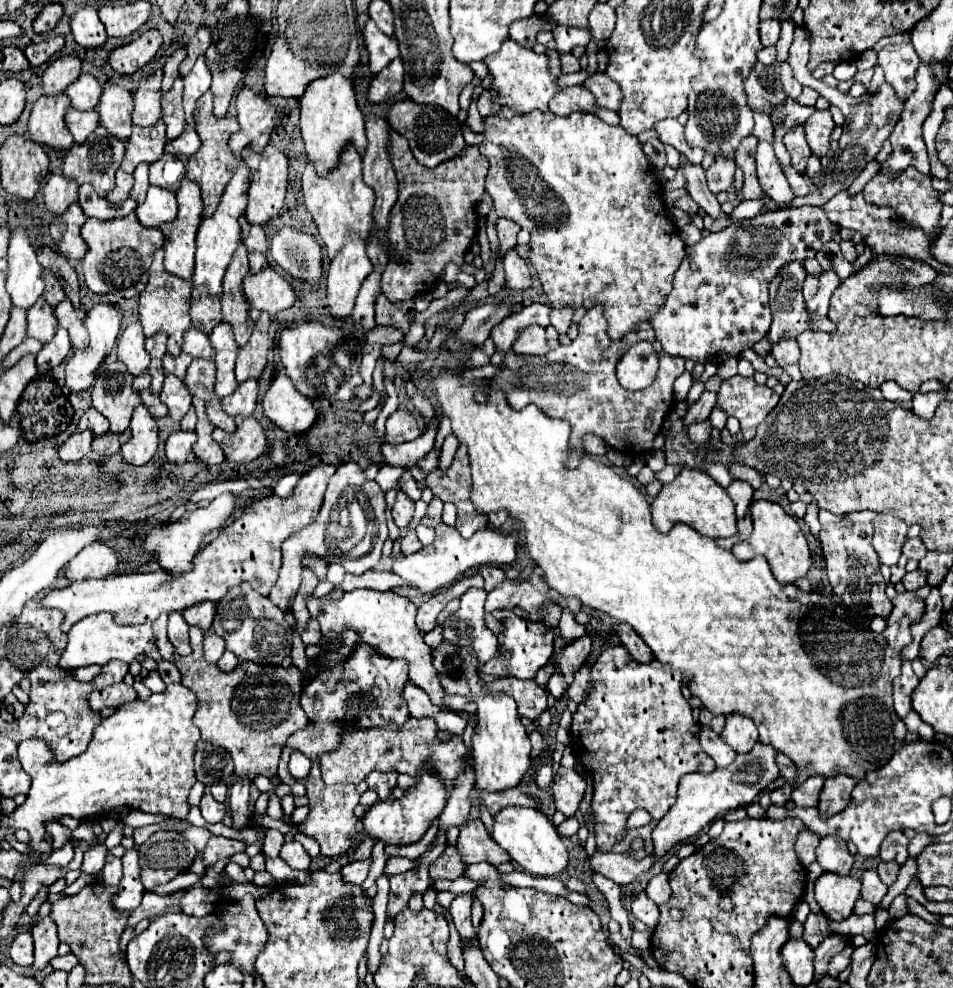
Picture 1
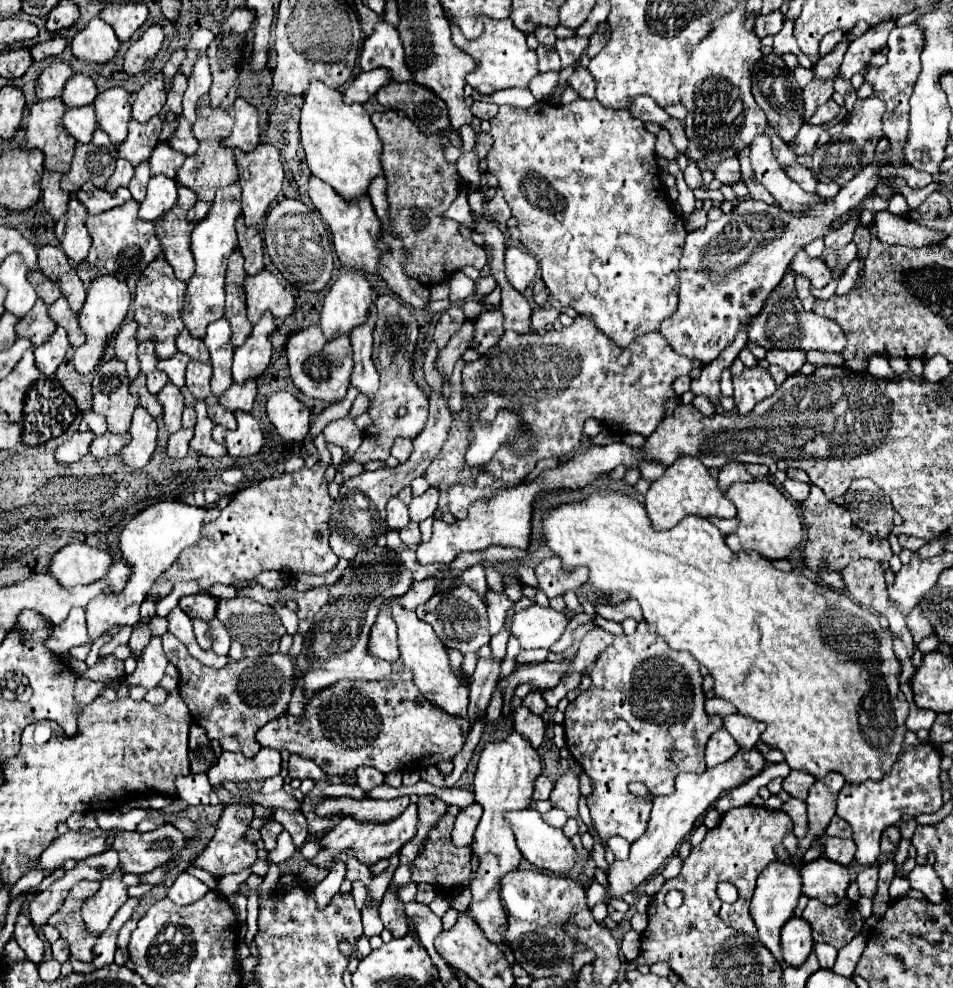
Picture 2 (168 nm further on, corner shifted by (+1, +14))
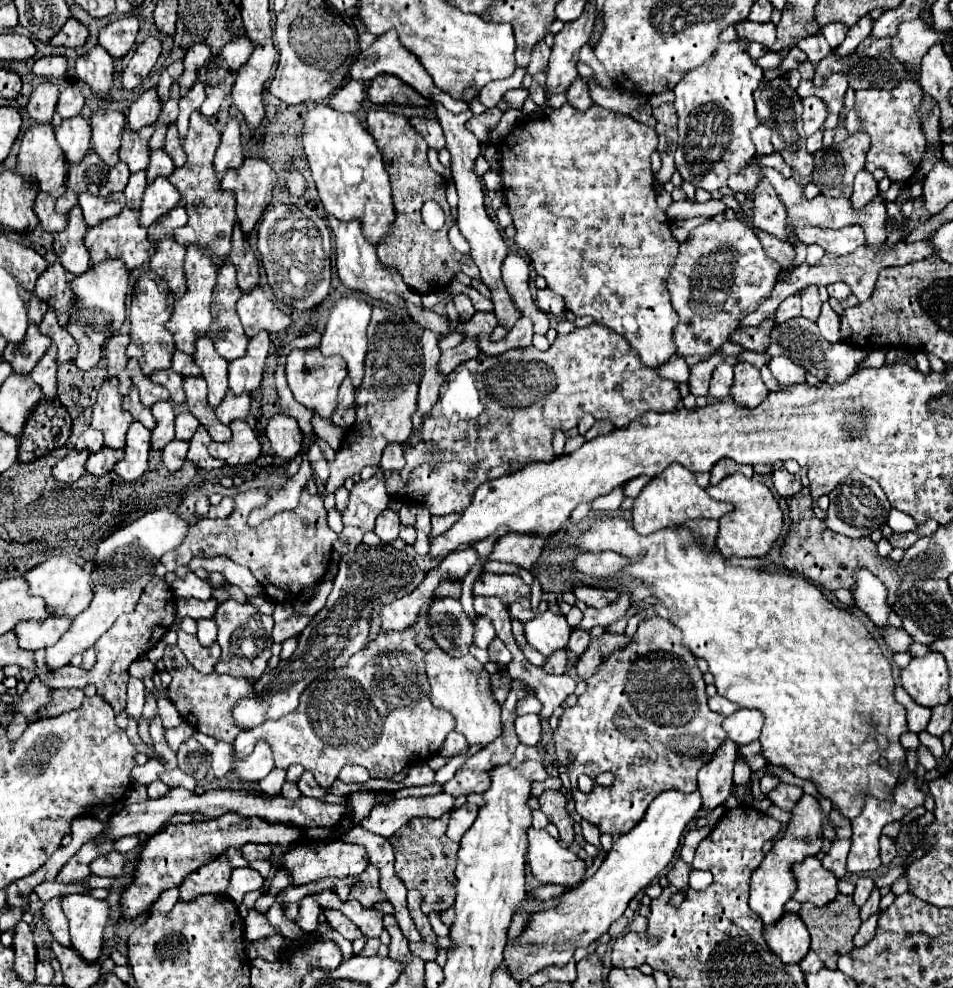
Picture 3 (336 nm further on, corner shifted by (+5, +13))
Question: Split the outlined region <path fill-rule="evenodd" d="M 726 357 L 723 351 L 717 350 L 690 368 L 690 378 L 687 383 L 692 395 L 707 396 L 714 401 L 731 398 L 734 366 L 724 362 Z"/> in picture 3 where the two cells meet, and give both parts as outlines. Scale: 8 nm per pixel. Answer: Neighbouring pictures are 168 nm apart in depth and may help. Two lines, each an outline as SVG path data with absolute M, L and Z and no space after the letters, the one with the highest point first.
M717 350L711 356L698 363L698 365L695 365L695 367L690 368L690 378L687 383L692 395L709 397L709 385L714 369L716 369L716 366L725 363L724 359L726 357L723 351Z
M722 363L716 366L709 385L710 399L725 400L731 398L731 390L734 383L734 366Z

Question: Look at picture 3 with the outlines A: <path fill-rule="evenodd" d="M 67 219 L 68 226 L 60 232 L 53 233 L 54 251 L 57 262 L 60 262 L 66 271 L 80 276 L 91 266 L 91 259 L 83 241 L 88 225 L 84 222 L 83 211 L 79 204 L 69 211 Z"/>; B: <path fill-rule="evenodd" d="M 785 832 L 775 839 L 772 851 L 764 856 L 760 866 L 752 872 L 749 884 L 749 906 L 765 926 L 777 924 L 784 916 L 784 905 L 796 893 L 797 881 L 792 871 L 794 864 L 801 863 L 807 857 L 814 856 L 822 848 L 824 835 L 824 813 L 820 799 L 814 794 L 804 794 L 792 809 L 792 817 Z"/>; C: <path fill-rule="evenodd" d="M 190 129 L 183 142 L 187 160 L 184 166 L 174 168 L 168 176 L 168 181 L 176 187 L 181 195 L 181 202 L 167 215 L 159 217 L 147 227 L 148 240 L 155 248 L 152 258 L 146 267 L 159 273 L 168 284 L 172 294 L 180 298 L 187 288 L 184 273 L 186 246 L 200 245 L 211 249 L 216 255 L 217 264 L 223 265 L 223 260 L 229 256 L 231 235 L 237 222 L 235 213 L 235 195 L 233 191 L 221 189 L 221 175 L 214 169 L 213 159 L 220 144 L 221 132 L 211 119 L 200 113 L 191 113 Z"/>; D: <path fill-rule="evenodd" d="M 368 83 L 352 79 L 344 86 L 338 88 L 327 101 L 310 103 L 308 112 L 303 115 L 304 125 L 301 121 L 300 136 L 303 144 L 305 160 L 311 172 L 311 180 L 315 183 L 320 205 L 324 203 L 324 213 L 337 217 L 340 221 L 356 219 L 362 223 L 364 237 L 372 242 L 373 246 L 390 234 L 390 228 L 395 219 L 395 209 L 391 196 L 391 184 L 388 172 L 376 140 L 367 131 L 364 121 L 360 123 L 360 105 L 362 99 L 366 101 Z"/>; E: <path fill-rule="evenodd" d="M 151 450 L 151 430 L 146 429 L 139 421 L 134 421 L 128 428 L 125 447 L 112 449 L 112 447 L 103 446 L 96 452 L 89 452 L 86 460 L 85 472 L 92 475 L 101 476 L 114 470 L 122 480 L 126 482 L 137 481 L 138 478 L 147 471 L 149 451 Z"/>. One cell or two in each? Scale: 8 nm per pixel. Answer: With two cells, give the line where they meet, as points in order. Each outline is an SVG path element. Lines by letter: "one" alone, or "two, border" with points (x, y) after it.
A: one
B: one
C: two, border (180, 202), (185, 207), (186, 221), (173, 233), (175, 239), (185, 246)
D: two, border (326, 101), (337, 110), (357, 114)
E: two, border (123, 448), (123, 456), (113, 466), (114, 469)

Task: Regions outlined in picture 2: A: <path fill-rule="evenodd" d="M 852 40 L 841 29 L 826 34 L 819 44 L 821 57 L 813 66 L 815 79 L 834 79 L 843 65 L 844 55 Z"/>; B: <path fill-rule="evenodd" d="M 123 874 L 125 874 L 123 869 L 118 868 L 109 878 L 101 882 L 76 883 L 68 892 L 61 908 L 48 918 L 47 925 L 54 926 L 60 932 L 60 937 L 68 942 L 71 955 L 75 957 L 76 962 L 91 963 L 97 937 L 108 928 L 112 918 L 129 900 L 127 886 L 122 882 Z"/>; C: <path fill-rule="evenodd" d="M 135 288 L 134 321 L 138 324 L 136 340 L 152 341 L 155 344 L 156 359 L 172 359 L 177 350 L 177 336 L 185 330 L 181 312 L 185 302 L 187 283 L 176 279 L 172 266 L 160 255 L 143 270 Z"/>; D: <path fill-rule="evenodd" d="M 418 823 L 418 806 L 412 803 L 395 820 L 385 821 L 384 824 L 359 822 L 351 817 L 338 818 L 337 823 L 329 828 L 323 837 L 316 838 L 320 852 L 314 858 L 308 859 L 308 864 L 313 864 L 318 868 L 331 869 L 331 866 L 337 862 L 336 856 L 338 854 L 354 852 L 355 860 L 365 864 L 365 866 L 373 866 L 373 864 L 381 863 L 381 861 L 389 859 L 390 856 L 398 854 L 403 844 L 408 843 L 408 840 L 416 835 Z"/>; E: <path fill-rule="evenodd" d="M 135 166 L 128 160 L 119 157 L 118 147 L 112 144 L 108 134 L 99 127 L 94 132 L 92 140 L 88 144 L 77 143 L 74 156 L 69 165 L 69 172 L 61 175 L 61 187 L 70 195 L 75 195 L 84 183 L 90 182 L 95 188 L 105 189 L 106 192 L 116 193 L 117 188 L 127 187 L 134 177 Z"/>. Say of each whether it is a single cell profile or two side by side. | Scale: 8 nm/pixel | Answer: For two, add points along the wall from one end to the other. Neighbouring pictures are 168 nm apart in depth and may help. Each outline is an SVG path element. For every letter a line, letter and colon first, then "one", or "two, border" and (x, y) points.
A: two, border (845, 34), (833, 49), (821, 56)
B: two, border (101, 882), (99, 888), (80, 906), (84, 927), (96, 937)
C: one
D: one
E: two, border (118, 156), (113, 172), (105, 183), (105, 188)

